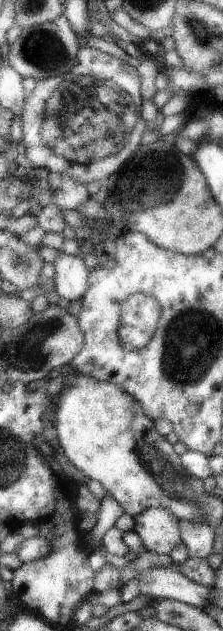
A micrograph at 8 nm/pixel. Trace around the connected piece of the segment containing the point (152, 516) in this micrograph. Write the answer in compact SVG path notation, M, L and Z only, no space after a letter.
M150 508L135 518L133 531L147 551L169 555L182 542L182 521L164 508Z

